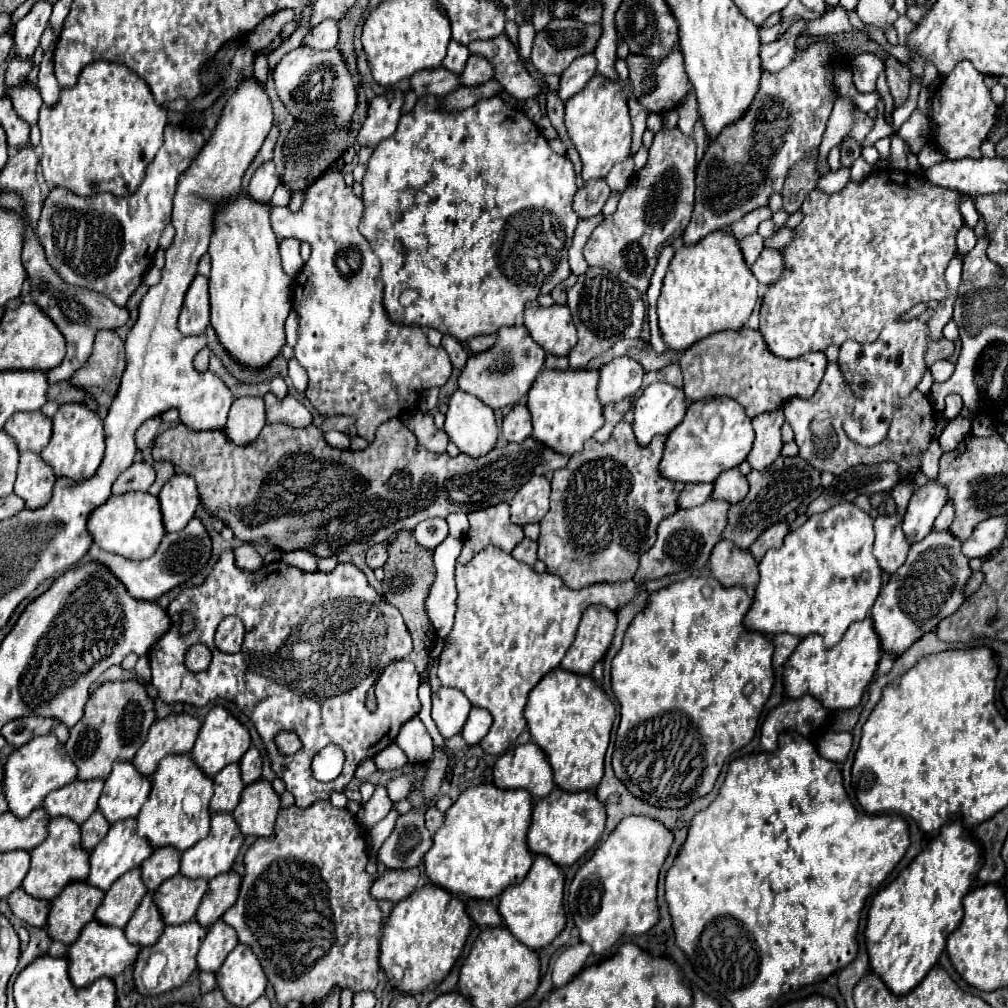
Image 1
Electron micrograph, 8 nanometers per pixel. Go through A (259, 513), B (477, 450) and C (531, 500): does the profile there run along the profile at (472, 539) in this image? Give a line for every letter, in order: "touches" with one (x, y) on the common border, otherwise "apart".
A: touches (488, 507)
B: apart
C: touches (511, 519)

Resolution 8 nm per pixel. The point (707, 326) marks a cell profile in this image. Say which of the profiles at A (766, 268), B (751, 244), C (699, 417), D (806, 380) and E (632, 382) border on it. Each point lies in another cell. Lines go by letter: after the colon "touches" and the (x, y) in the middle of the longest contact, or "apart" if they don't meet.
A: touches (755, 277)
B: touches (742, 254)
C: apart
D: touches (709, 335)
E: apart

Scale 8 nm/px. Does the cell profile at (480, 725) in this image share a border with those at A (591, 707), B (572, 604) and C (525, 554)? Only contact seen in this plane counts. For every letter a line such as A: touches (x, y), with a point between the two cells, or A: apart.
A: apart
B: touches (491, 718)
C: apart

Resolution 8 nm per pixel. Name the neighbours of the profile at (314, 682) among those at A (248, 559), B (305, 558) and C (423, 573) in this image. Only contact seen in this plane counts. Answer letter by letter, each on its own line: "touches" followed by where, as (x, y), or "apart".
A: touches (244, 569)
B: touches (297, 567)
C: touches (409, 634)

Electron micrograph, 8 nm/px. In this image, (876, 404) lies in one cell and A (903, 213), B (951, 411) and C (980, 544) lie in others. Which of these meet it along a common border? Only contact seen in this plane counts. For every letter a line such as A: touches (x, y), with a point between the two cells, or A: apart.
A: touches (866, 342)
B: apart
C: apart

